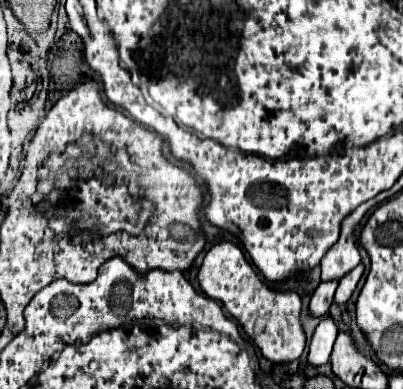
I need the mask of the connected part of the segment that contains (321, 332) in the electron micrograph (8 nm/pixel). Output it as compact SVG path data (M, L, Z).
M323 318L313 334L313 340L311 340L311 346L309 346L309 356L307 356L307 362L311 366L323 366L329 362L329 356L331 356L331 350L333 350L333 342L337 338L337 326L331 318Z

